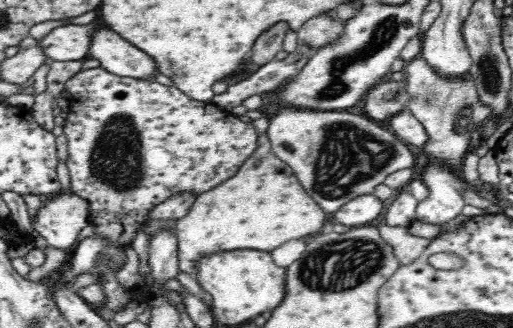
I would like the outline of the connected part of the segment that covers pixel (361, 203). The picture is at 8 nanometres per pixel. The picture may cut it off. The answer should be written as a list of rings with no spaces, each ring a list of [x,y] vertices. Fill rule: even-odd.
[[[372,194],[357,196],[344,204],[333,214],[337,224],[343,224],[347,228],[359,228],[367,226],[373,220],[377,220],[383,212],[383,201],[379,201]]]

